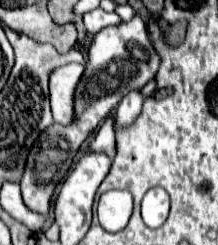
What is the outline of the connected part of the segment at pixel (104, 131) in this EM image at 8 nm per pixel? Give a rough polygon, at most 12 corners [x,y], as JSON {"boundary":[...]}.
{"boundary":[[108,118],[96,132],[90,152],[116,156],[114,118]]}

